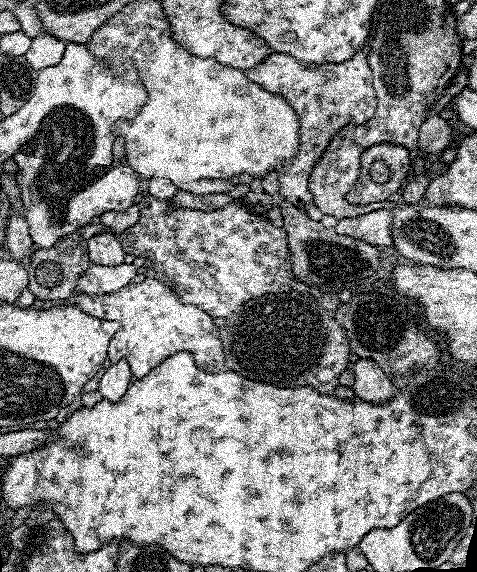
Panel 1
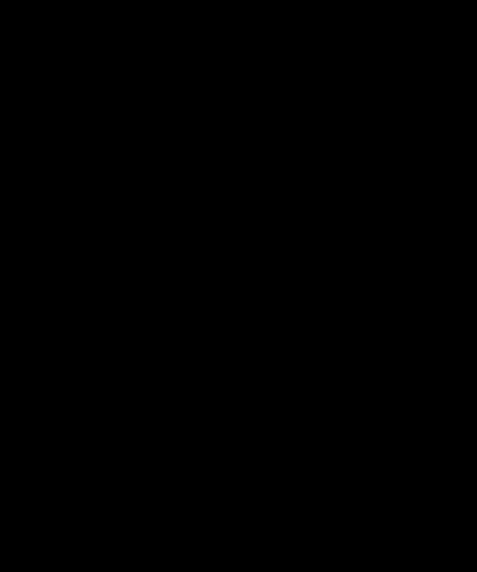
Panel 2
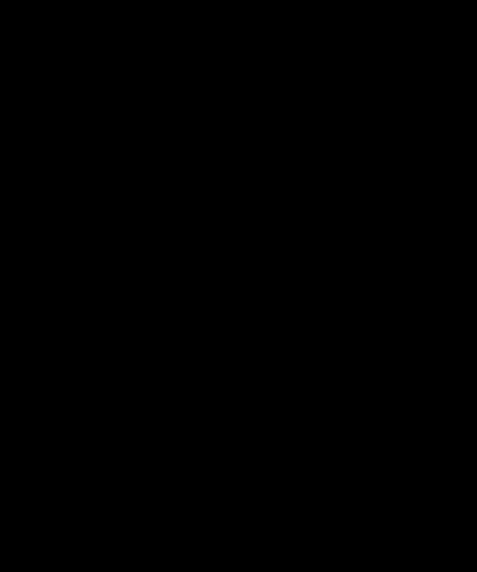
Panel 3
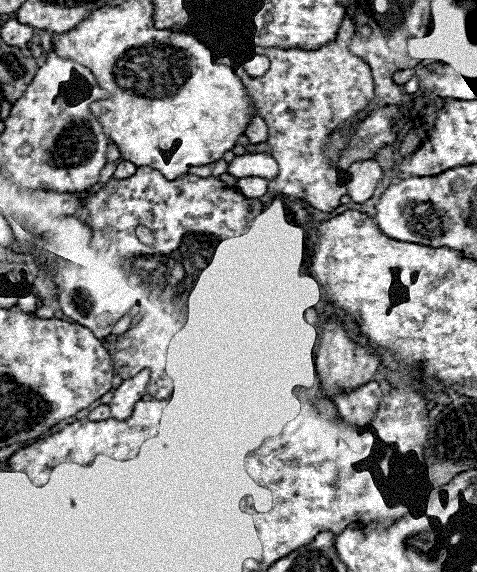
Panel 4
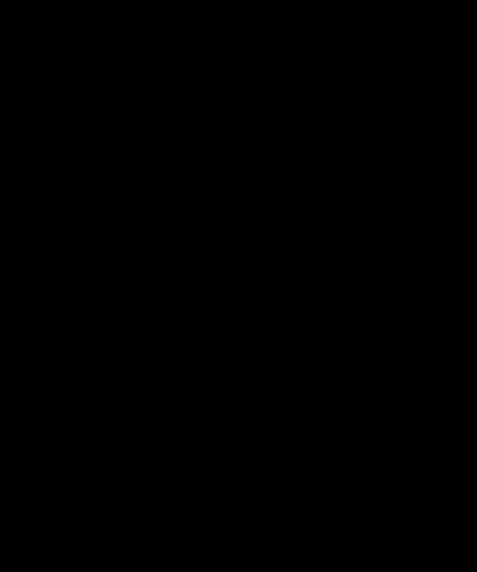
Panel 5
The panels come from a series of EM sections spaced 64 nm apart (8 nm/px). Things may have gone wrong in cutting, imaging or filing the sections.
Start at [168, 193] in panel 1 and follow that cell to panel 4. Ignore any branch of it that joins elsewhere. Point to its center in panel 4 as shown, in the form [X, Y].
[125, 170]

